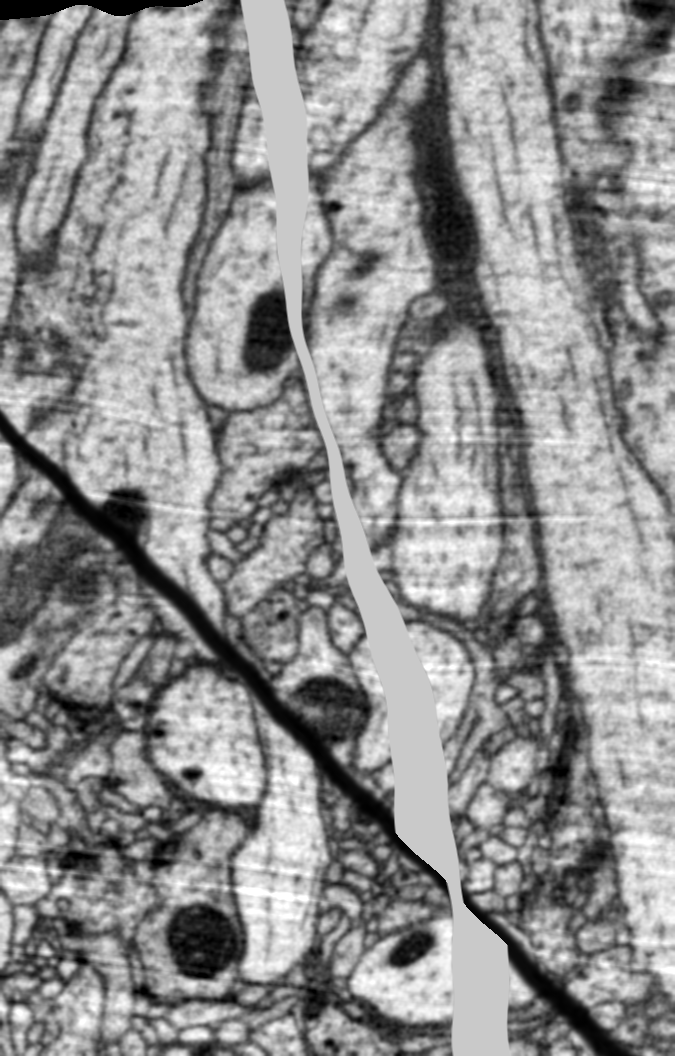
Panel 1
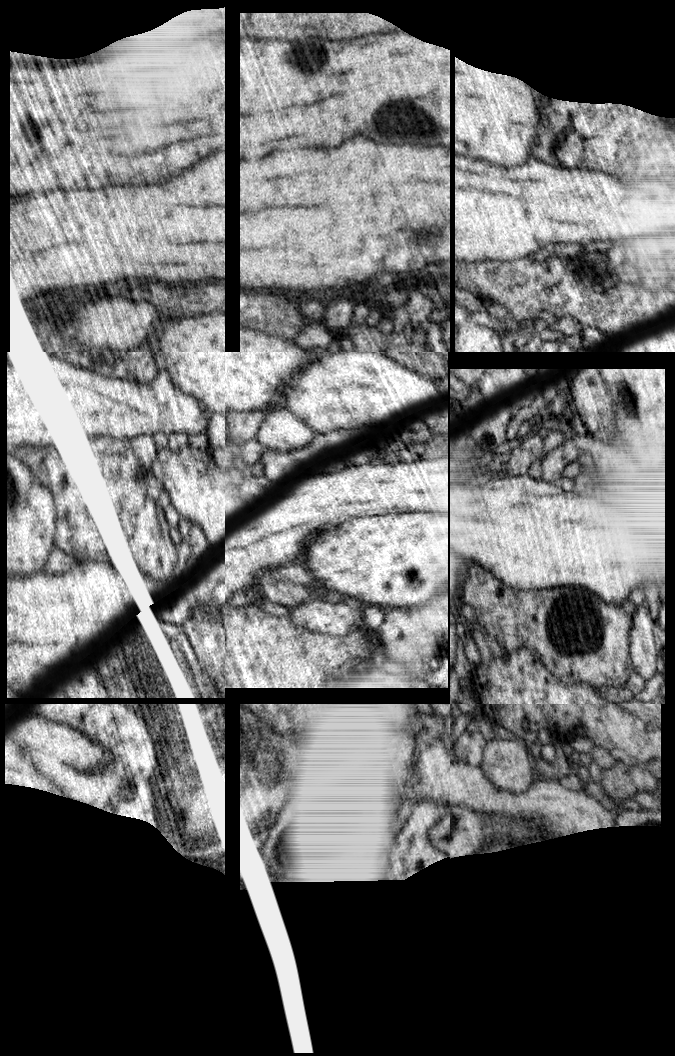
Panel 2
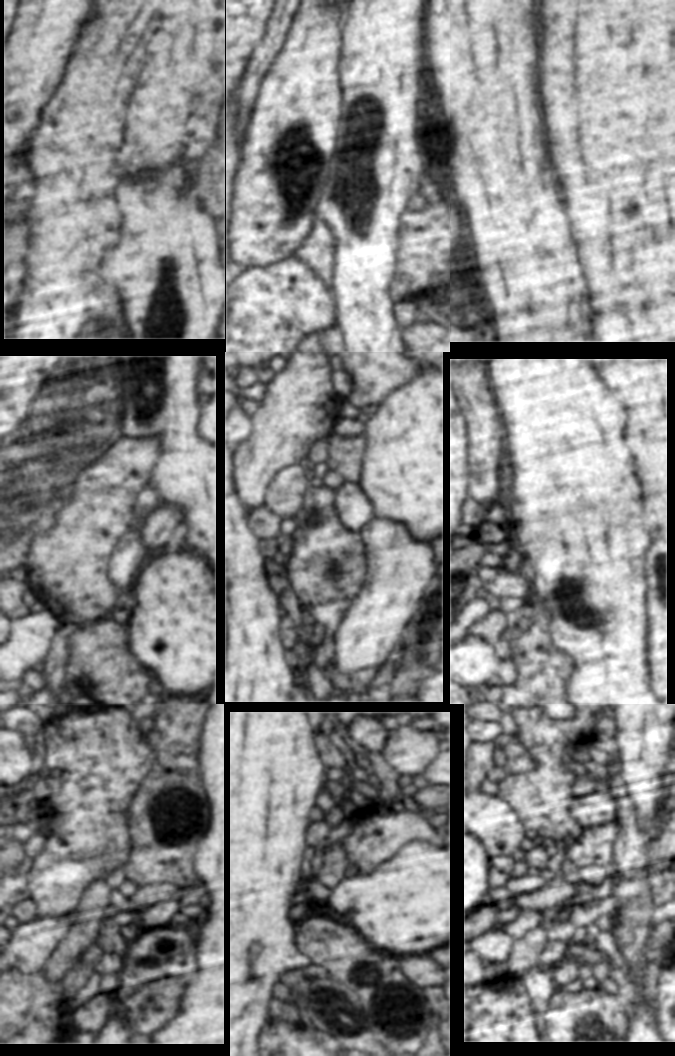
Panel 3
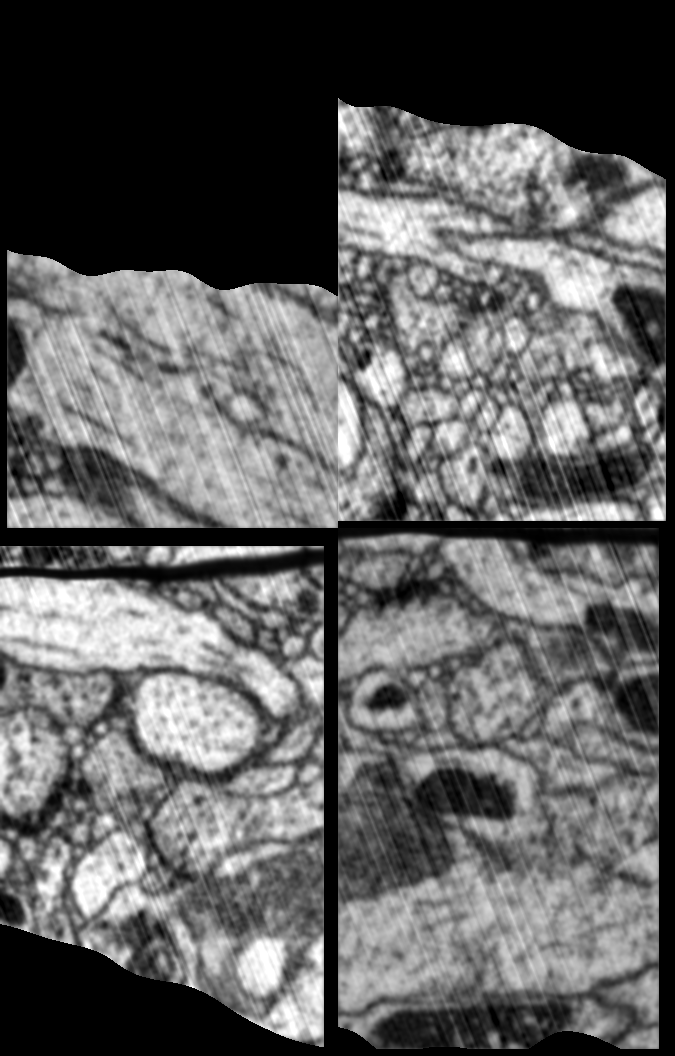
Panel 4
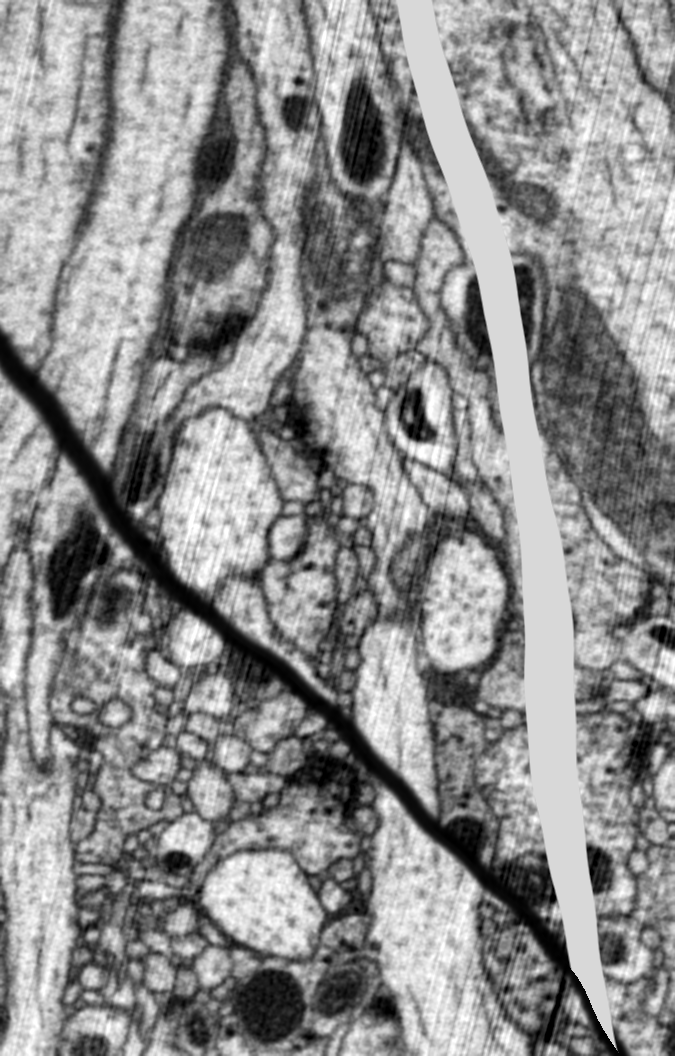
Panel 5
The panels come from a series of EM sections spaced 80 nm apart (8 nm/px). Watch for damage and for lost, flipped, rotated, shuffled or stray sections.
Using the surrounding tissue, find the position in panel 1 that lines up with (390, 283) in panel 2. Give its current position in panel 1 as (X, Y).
(560, 661)

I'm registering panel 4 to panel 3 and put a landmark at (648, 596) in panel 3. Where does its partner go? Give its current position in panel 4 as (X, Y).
(12, 291)

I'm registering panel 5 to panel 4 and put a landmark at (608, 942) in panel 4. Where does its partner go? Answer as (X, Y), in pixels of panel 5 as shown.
(627, 135)

